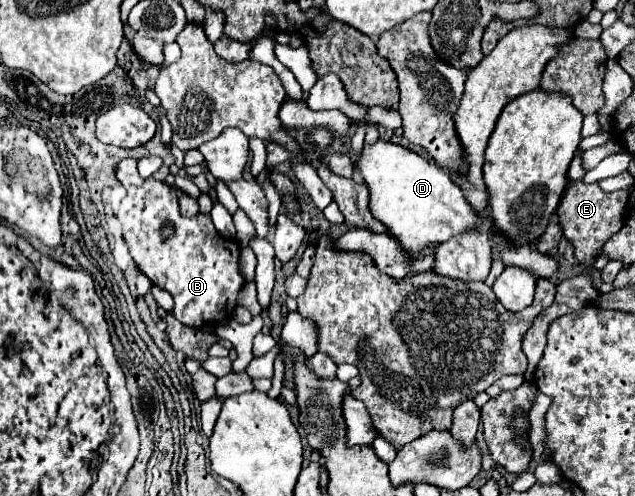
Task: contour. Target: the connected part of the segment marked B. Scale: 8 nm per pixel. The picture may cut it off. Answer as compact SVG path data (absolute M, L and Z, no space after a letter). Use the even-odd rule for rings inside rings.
M125 158L117 166L117 180L127 188L127 196L117 210L117 218L123 224L123 238L135 264L151 278L153 284L167 290L175 298L175 318L191 328L203 324L221 324L229 320L237 306L237 296L245 284L239 272L239 244L223 238L209 214L197 214L185 218L179 212L175 192L155 178L143 180L137 170L135 158ZM165 222L175 224L175 236L165 240L159 228Z

